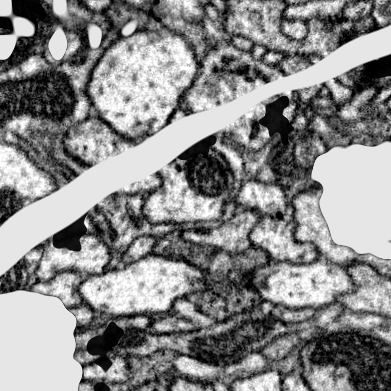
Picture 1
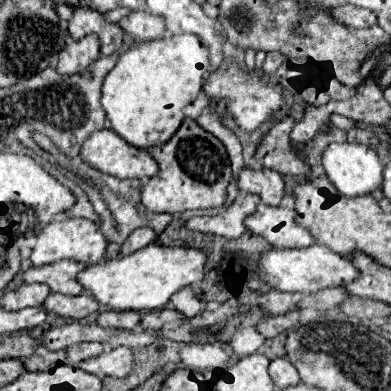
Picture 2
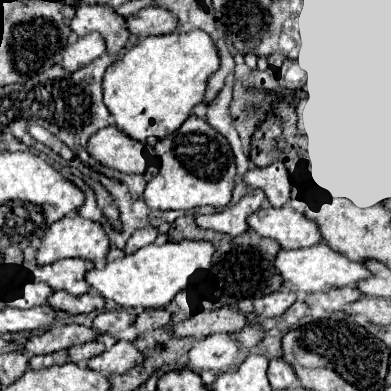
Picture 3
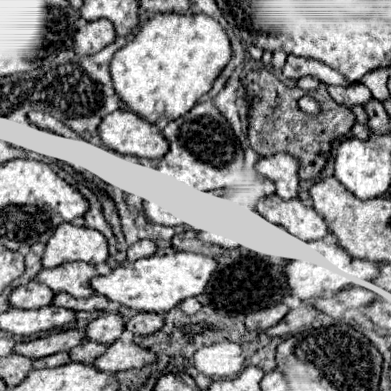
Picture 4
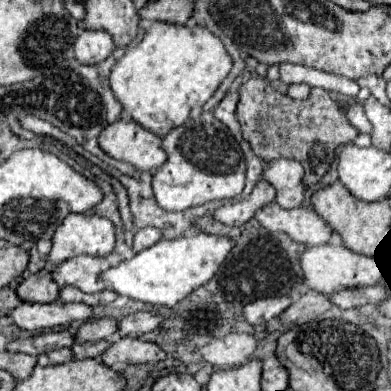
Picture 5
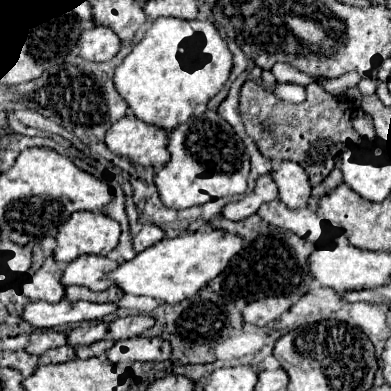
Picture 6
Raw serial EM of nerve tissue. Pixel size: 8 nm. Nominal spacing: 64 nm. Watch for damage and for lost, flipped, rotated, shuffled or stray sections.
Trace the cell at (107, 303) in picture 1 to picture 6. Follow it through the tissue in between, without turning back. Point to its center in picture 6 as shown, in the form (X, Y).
(175, 269)

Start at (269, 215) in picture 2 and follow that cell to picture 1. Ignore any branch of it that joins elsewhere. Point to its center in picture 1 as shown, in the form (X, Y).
(276, 237)

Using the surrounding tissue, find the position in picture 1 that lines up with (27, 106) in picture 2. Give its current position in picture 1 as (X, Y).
(19, 92)

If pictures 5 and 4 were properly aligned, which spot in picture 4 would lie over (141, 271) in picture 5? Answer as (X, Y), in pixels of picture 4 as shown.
(138, 279)

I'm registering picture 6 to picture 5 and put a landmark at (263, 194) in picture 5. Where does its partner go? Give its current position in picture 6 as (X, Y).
(263, 194)

